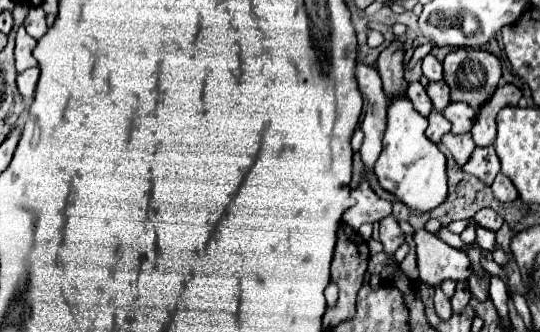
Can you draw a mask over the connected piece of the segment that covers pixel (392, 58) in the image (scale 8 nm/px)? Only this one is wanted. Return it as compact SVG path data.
M395 39L381 51L381 55L377 59L377 69L379 69L381 81L383 81L383 91L387 97L391 97L393 93L403 93L407 89L407 81L403 77L403 73L405 73L403 55L405 55L403 41Z

